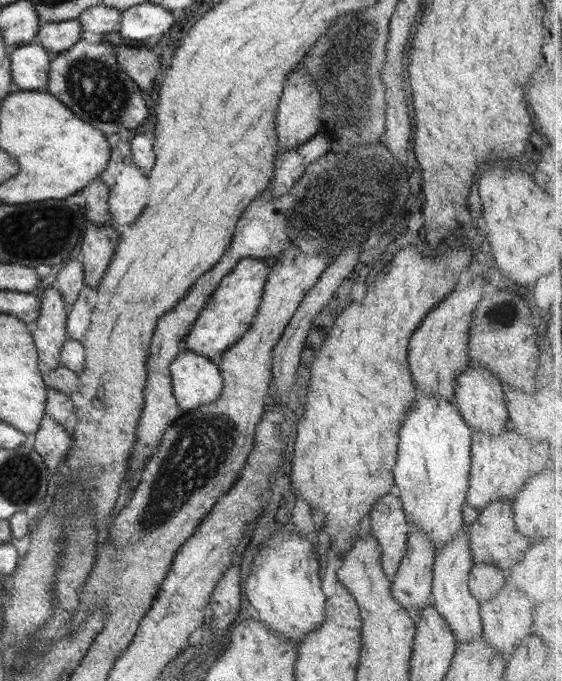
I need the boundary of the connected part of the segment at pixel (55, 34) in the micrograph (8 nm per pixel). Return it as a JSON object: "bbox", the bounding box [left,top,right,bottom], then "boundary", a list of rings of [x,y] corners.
{"bbox":[36,19,84,55],"boundary":[[[77,19],[62,22],[42,22],[36,42],[39,42],[51,55],[63,53],[76,44],[84,33]]]}

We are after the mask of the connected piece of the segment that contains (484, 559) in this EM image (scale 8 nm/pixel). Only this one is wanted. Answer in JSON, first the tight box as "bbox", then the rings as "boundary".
{"bbox":[468,499,530,572],"boundary":[[[502,499],[486,505],[480,510],[478,518],[468,525],[468,547],[472,551],[474,564],[493,564],[507,572],[524,558],[530,545],[530,541],[526,540],[526,537],[516,529],[510,499]]]}

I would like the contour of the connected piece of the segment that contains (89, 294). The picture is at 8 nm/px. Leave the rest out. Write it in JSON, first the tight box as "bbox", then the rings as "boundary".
{"bbox":[65,285,98,342],"boundary":[[[85,285],[76,302],[69,306],[65,326],[68,338],[82,342],[86,337],[96,299],[98,299],[96,288]]]}

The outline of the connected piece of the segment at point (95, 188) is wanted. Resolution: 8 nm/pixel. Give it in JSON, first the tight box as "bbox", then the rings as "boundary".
{"bbox":[82,179,113,225],"boundary":[[[98,179],[94,180],[88,188],[82,190],[82,196],[84,196],[84,212],[86,212],[87,219],[90,223],[96,223],[97,225],[111,224],[113,219],[109,211],[108,186]]]}

